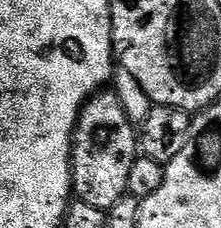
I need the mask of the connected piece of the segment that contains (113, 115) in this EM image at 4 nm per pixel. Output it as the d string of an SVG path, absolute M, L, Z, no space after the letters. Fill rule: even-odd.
M106 93L95 94L82 105L70 149L70 167L73 197L108 212L128 192L128 176L132 176L132 164L140 157L140 151L135 123L130 123L121 100Z

